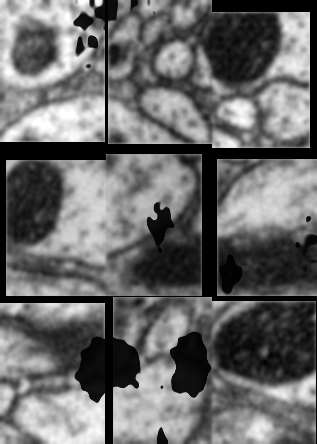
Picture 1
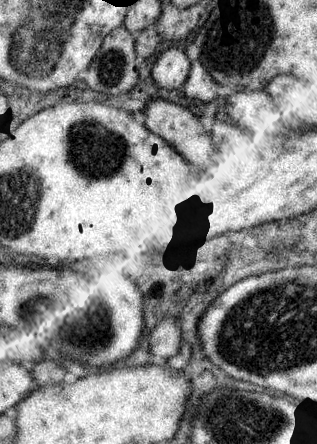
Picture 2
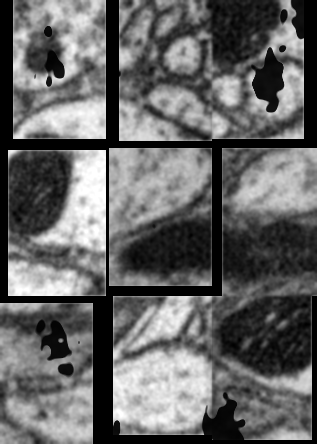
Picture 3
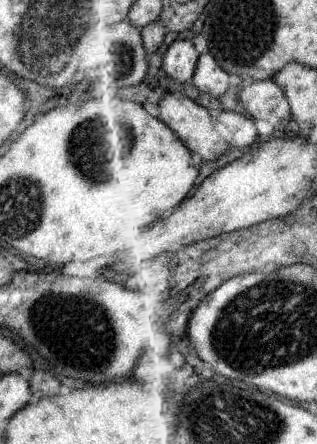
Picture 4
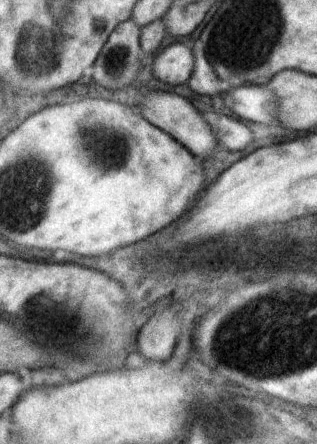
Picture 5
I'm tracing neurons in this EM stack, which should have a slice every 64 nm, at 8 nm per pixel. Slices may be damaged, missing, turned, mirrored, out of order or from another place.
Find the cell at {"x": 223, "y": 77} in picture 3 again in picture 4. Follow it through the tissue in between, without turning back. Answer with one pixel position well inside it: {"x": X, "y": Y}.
{"x": 263, "y": 100}

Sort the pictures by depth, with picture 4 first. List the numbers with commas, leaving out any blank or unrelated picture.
4, 2, 5, 1, 3

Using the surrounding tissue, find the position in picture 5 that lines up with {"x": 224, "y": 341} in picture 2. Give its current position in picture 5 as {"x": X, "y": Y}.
{"x": 218, "y": 346}

